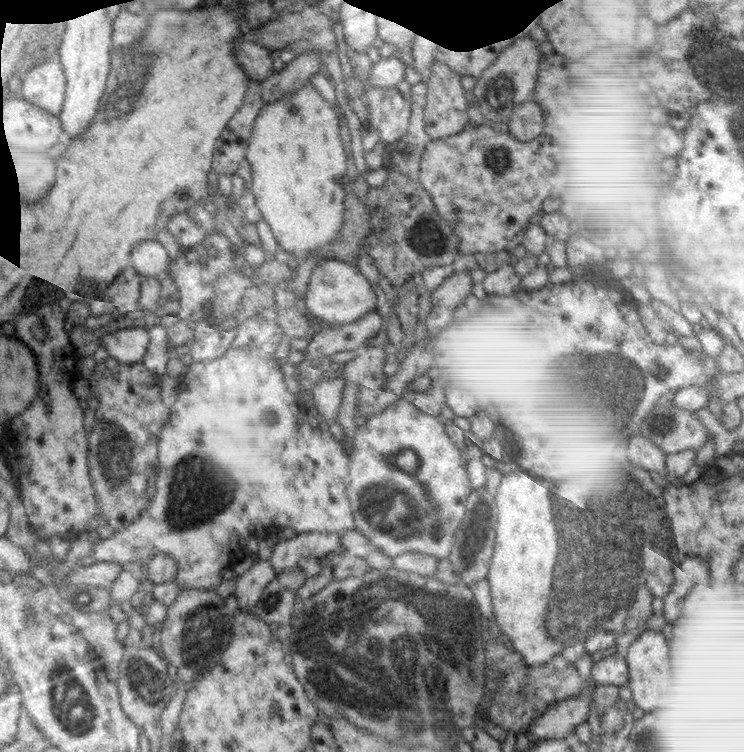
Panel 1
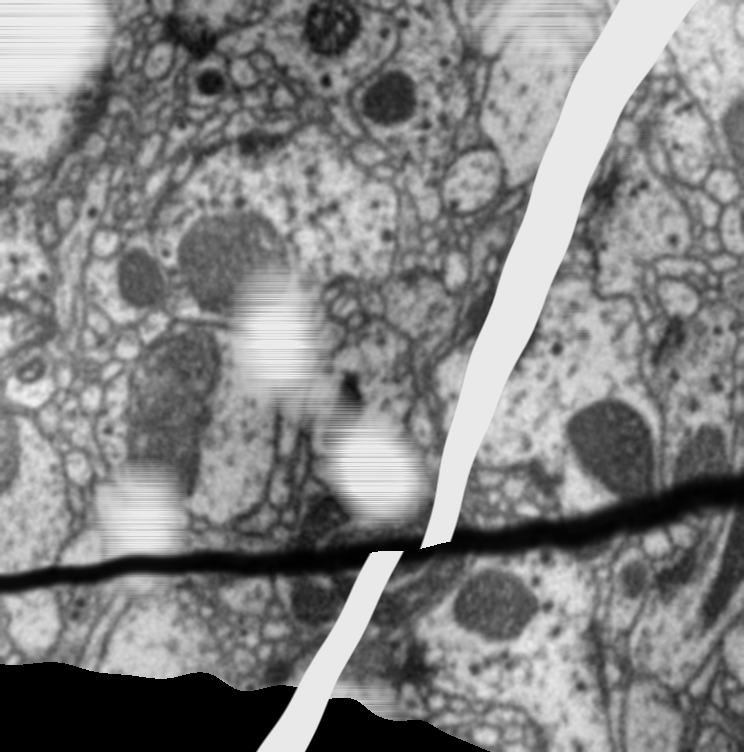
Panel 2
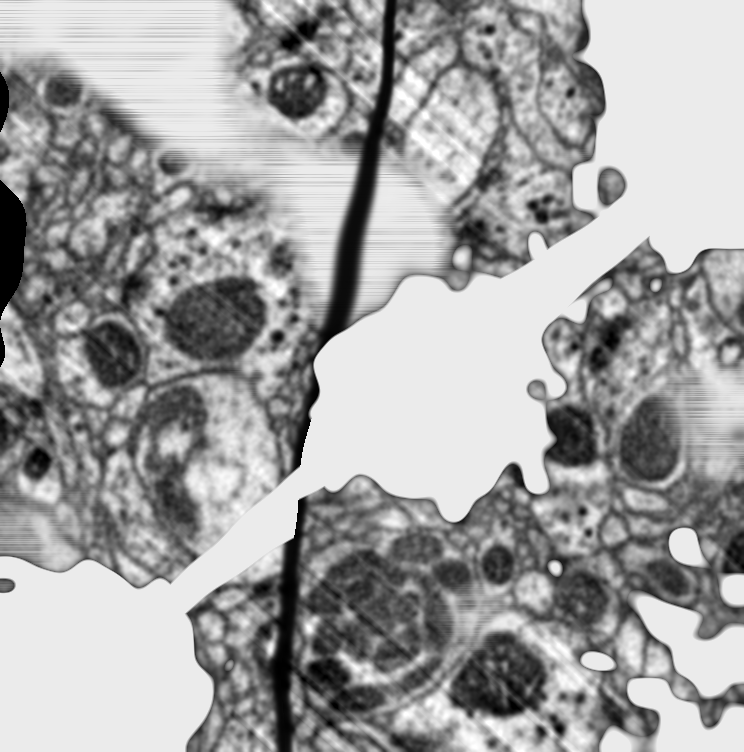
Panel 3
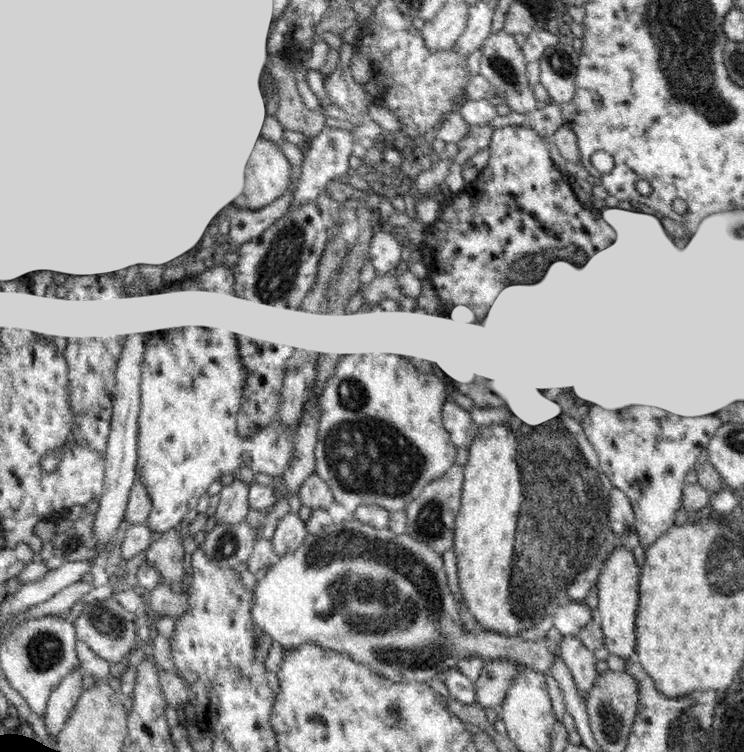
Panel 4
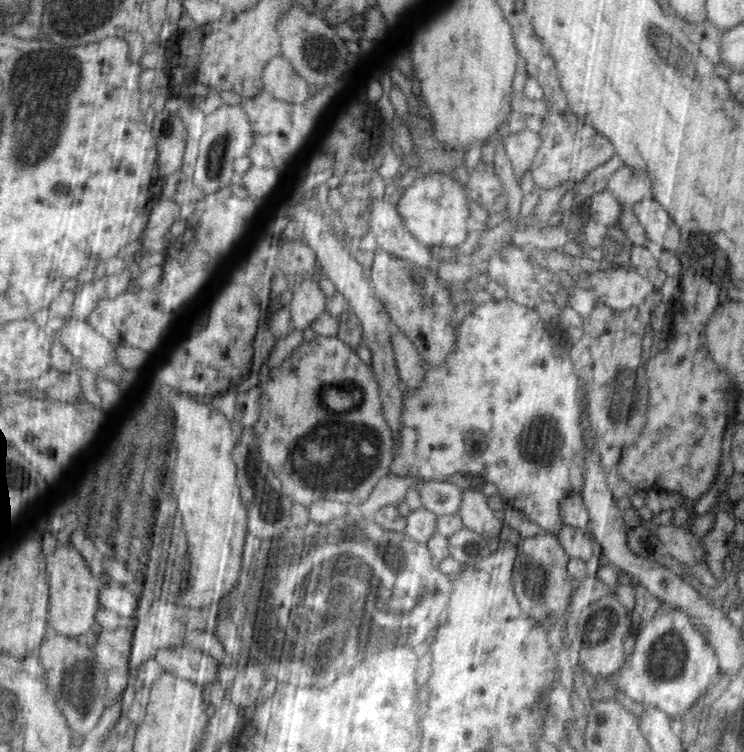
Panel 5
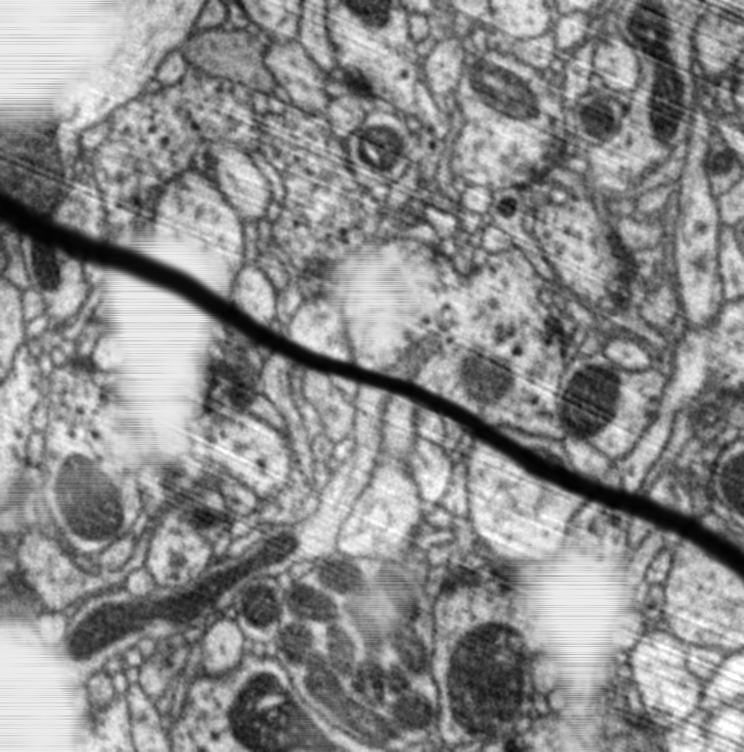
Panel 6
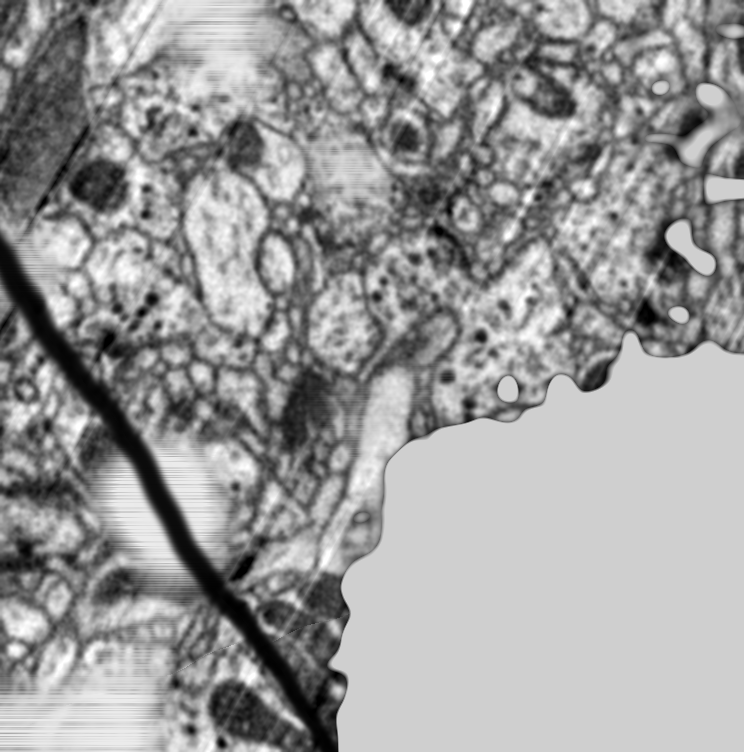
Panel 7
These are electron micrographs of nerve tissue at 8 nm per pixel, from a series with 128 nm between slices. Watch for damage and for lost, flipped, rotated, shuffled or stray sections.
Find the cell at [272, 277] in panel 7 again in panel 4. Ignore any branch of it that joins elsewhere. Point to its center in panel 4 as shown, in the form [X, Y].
[259, 173]

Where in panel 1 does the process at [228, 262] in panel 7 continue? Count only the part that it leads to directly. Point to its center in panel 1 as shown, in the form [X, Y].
[296, 150]

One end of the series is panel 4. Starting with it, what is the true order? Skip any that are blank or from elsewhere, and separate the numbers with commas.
4, 5, 1, 2, 3, 6, 7

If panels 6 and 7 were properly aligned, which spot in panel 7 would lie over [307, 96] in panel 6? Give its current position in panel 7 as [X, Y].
[333, 79]

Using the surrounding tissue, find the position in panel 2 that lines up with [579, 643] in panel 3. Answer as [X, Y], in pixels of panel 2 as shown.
[570, 575]

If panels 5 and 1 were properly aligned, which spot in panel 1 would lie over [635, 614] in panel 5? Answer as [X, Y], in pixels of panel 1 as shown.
[100, 662]

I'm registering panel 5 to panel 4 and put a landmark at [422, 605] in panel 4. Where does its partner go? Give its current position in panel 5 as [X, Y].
[288, 600]

